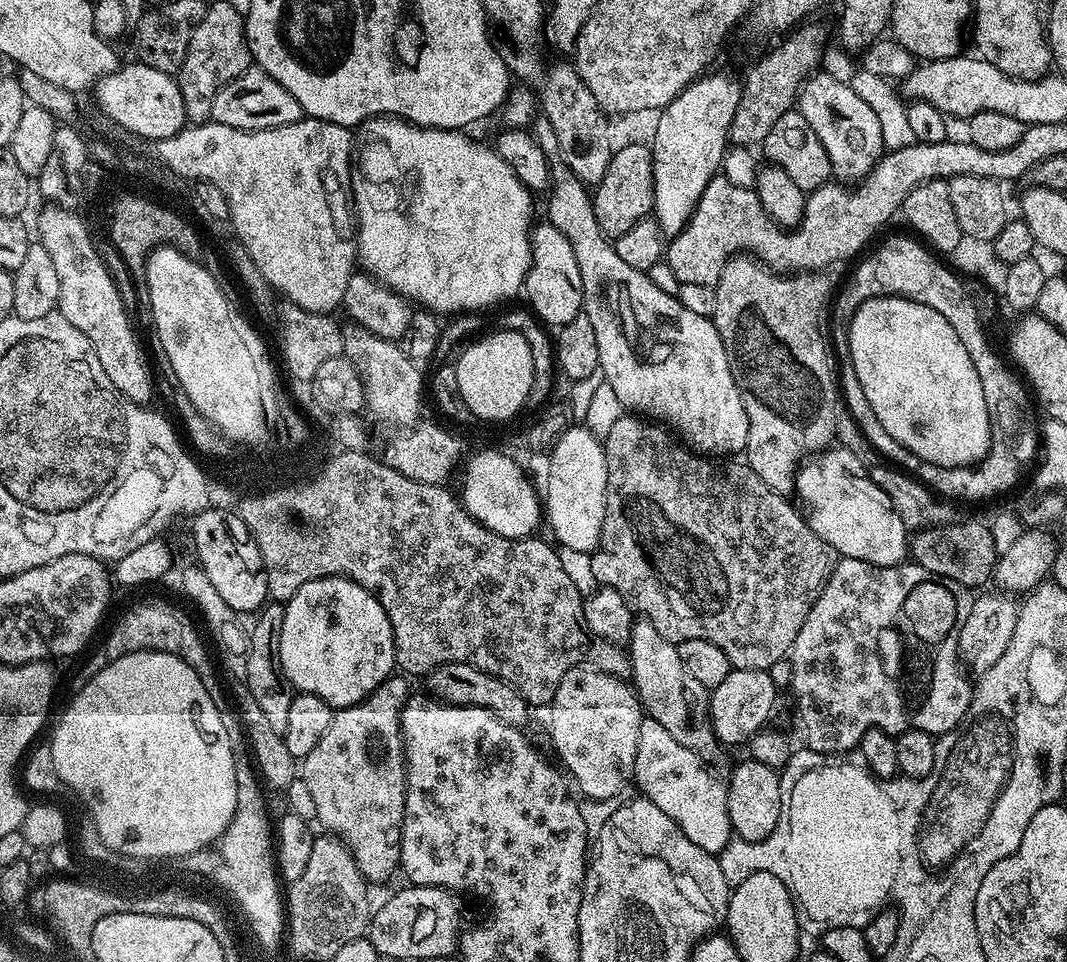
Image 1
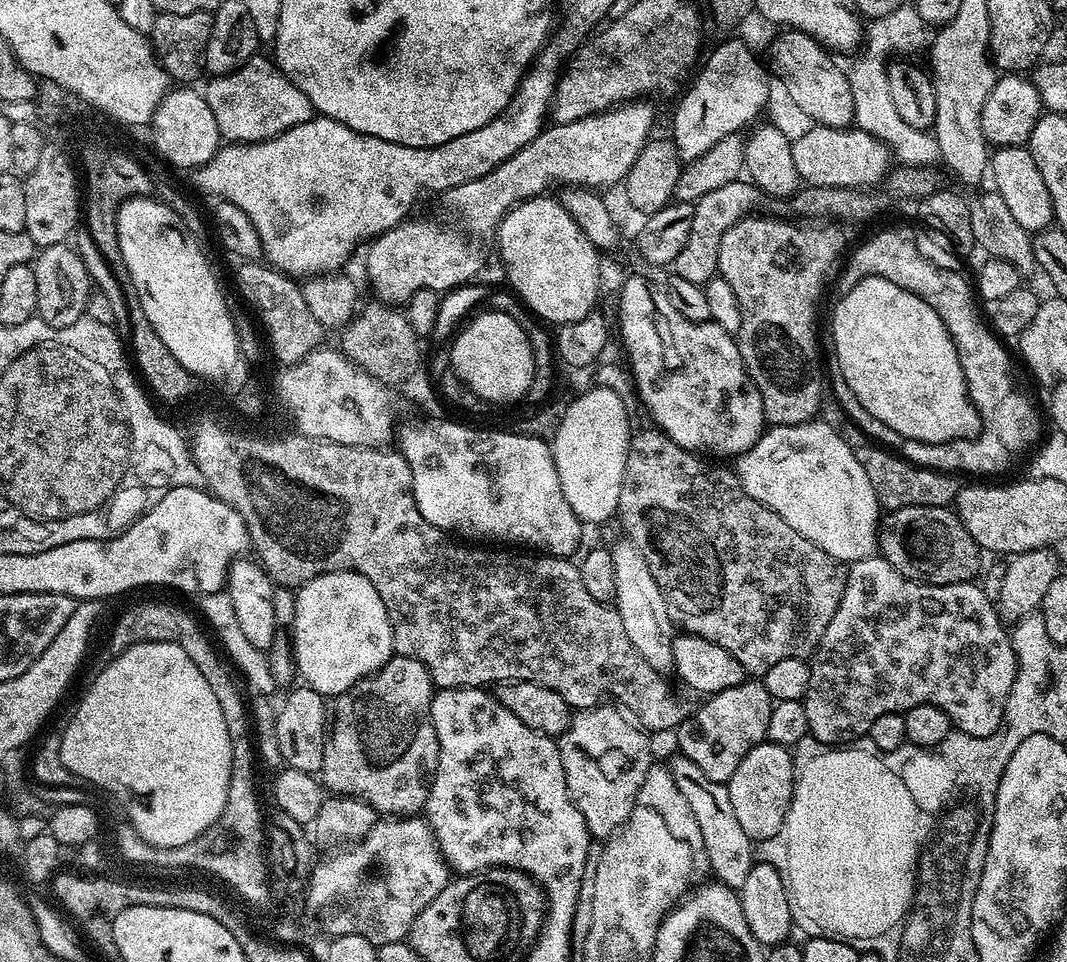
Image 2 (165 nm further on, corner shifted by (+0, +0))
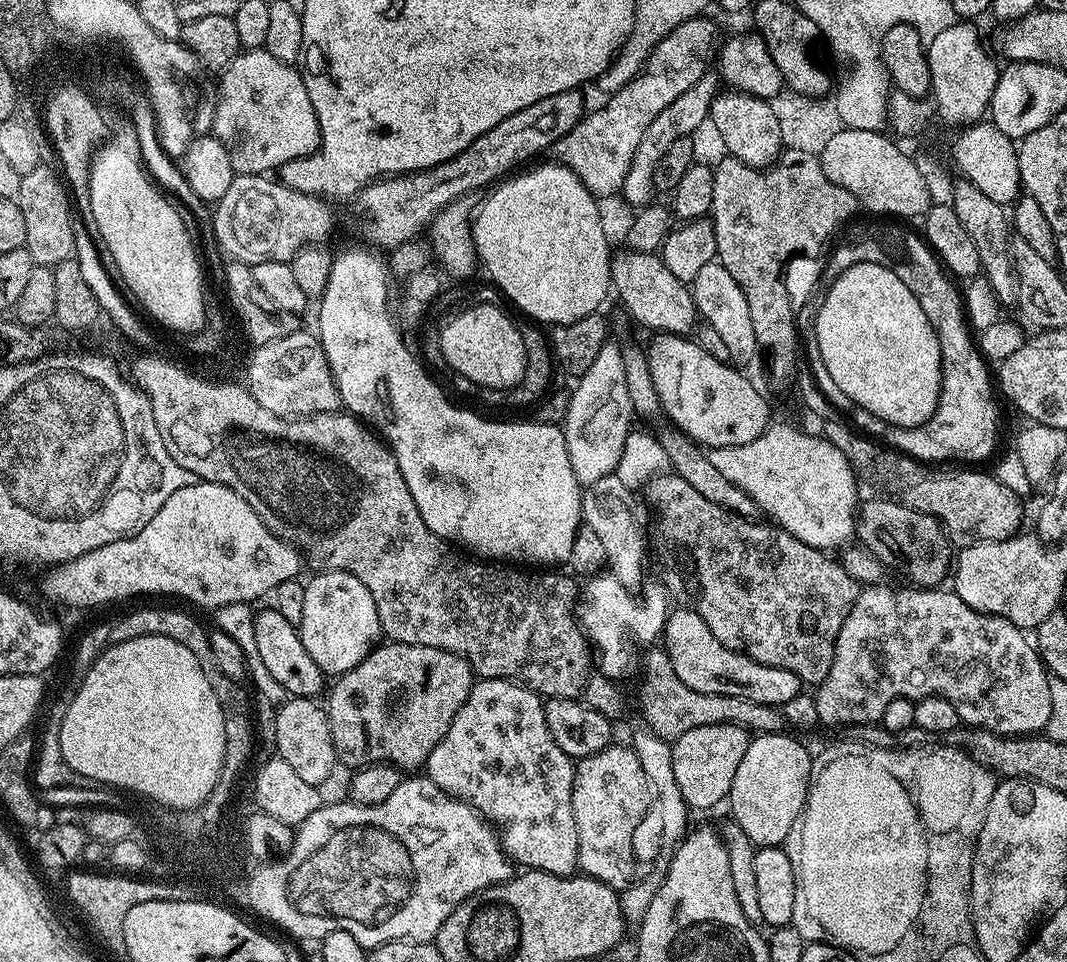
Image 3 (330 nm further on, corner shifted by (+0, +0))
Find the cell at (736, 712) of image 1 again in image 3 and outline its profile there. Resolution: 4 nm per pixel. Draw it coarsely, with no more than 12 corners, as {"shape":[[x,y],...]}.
{"shape":[[694,726],[672,744],[689,809],[727,801],[749,729]]}

